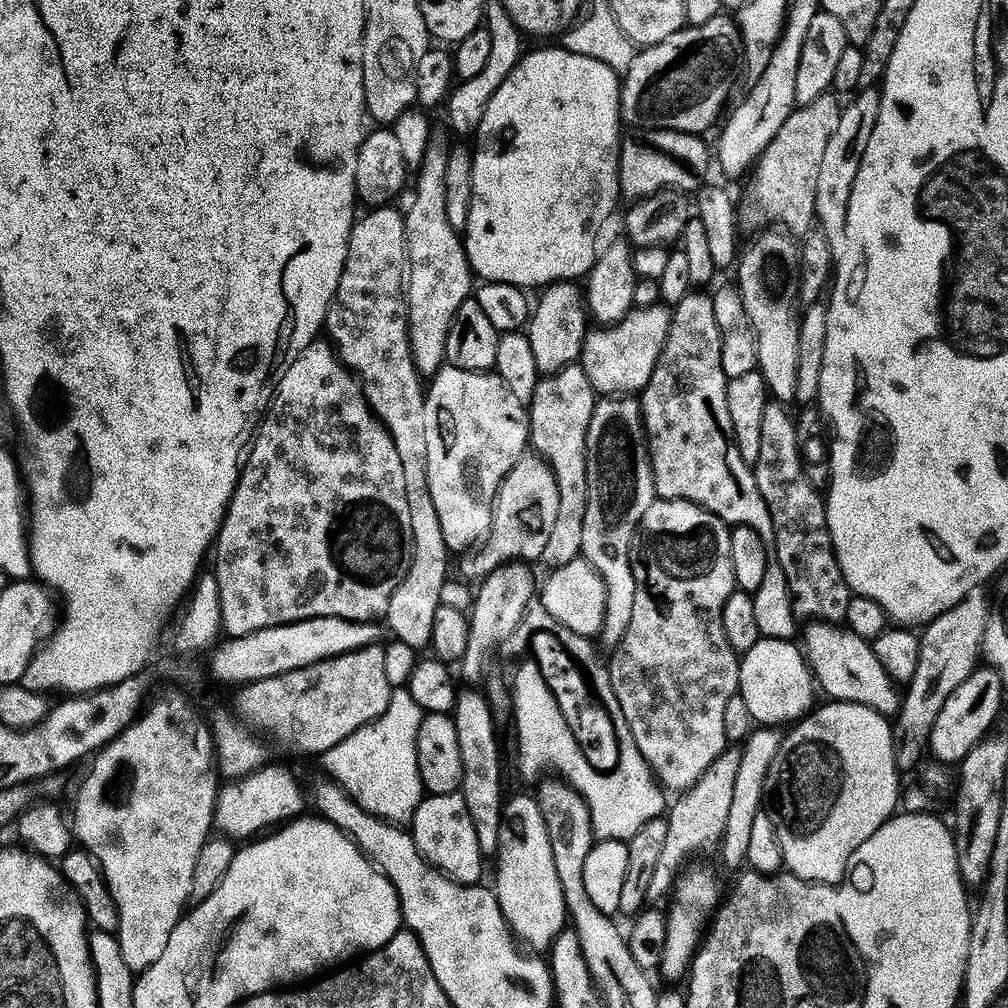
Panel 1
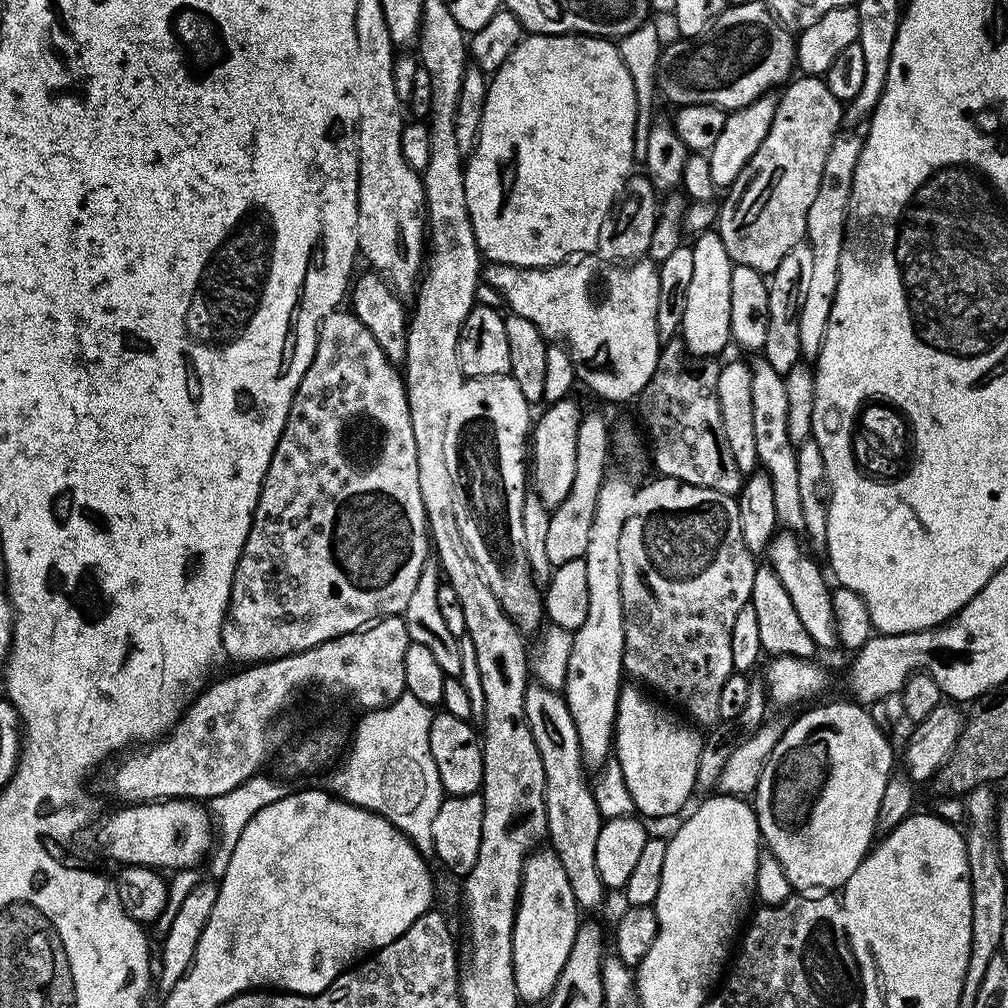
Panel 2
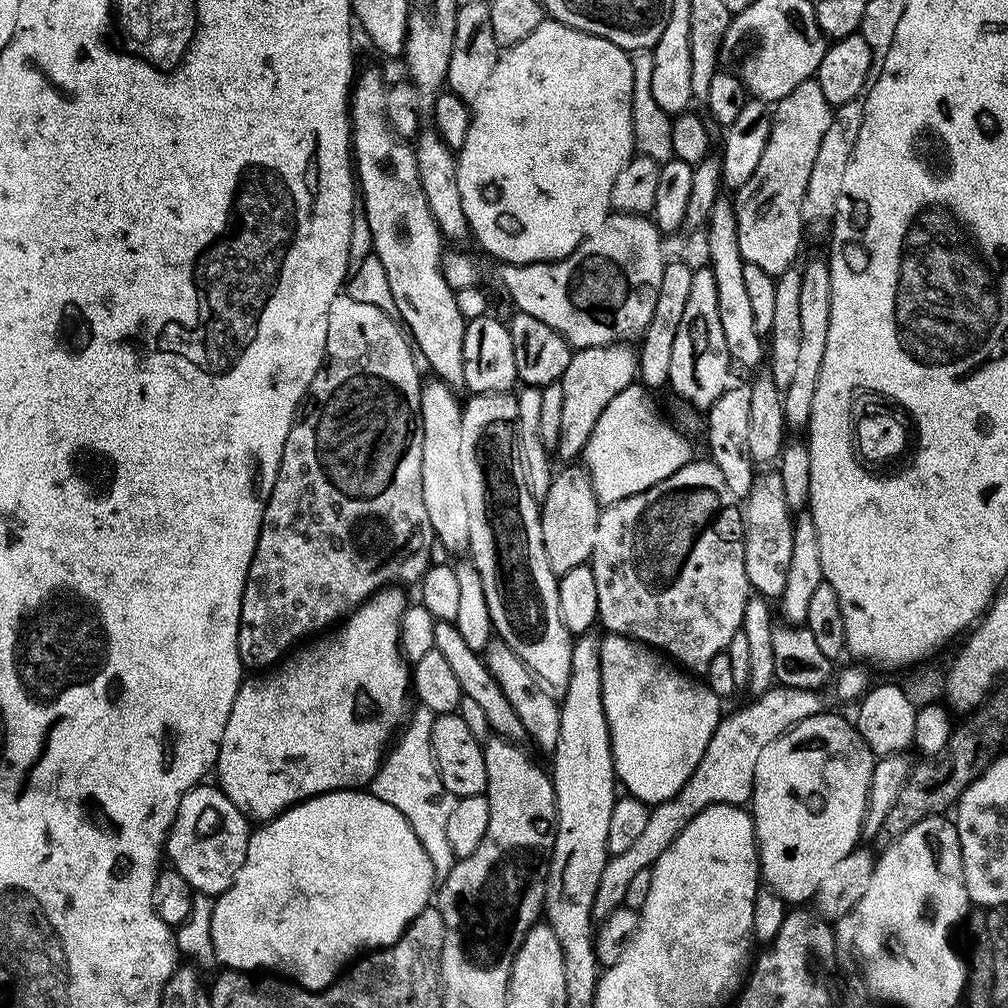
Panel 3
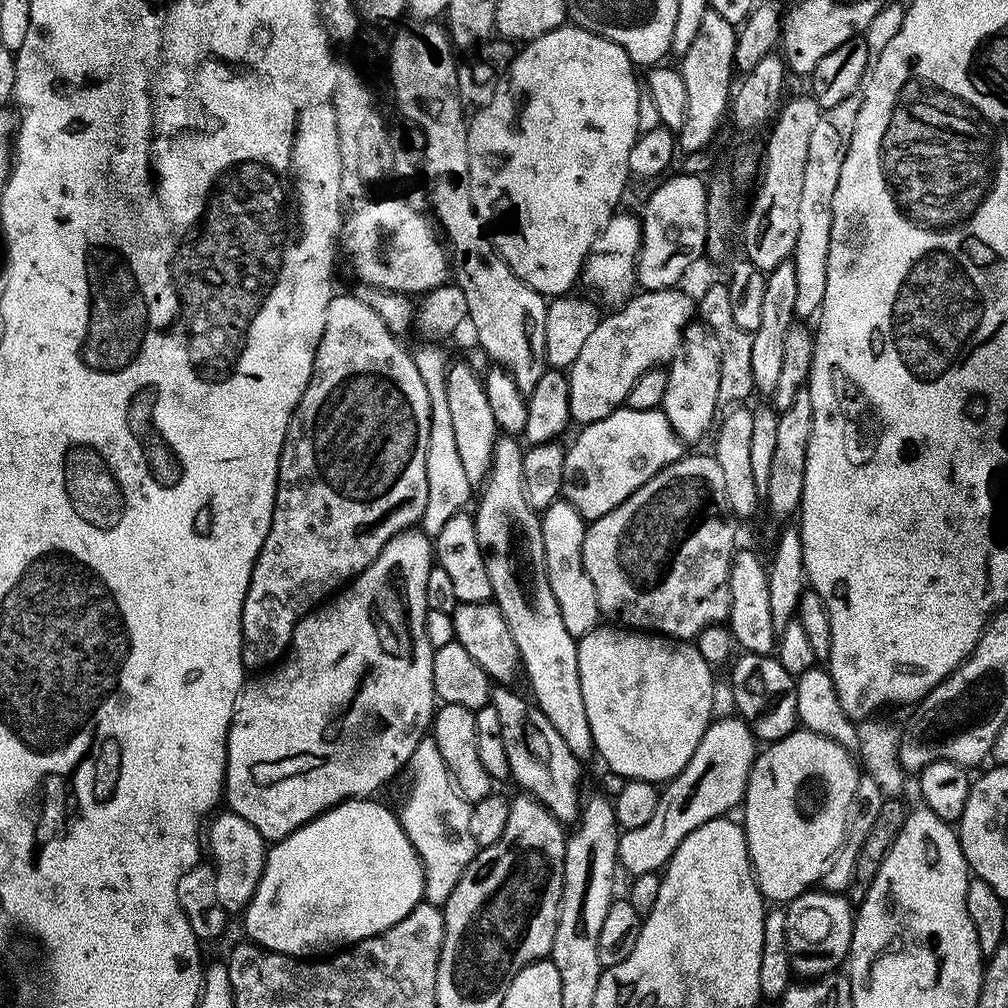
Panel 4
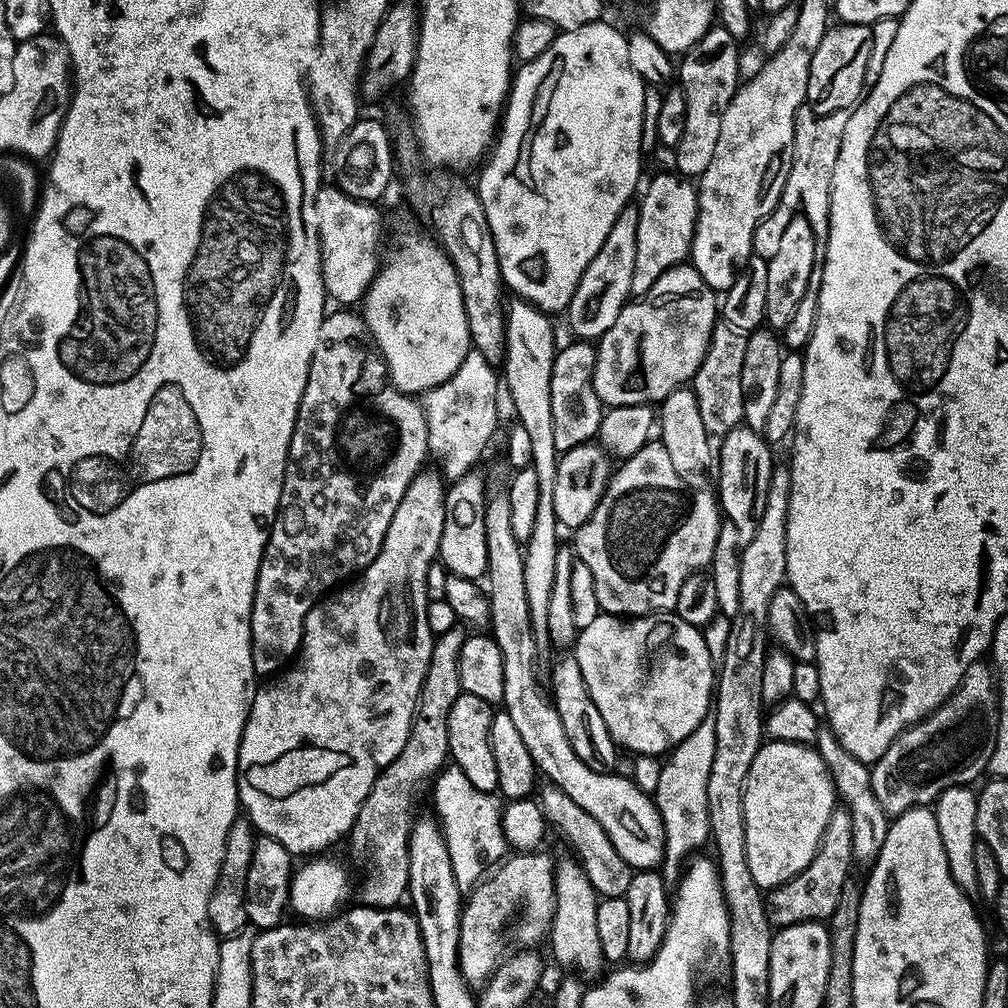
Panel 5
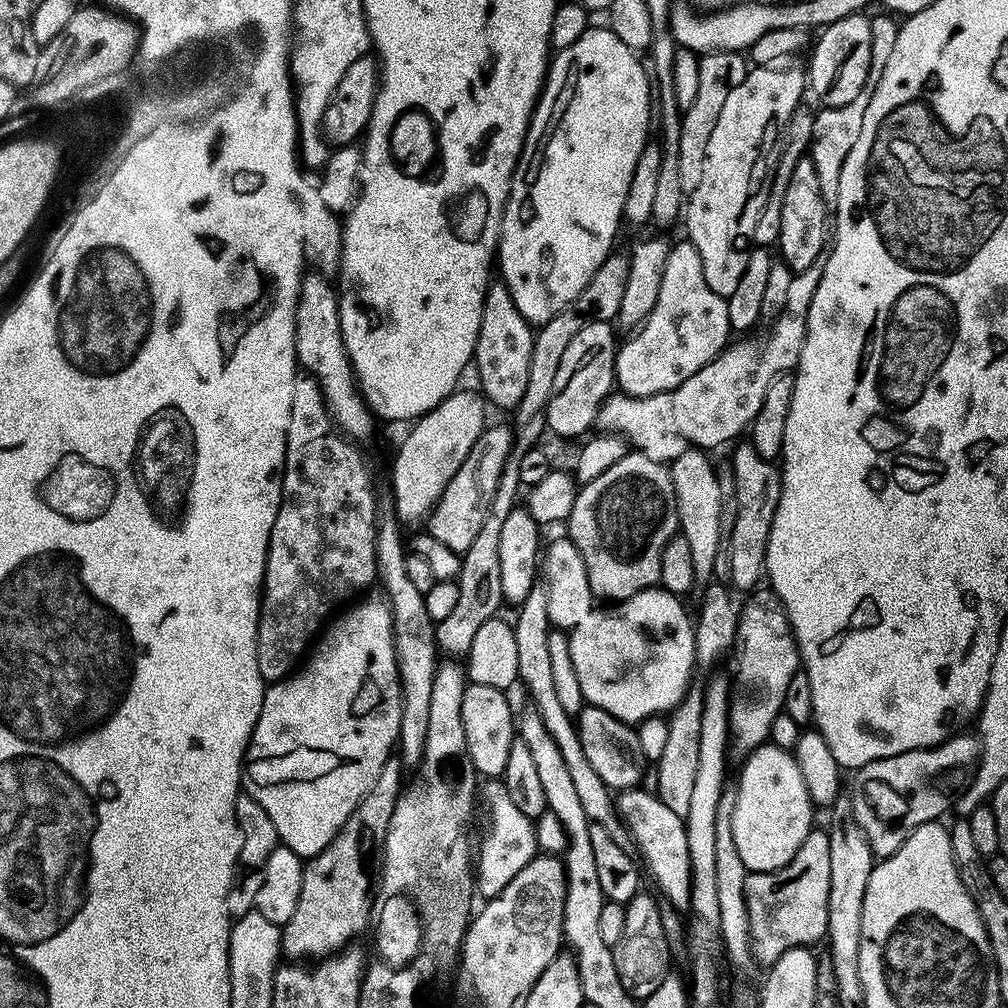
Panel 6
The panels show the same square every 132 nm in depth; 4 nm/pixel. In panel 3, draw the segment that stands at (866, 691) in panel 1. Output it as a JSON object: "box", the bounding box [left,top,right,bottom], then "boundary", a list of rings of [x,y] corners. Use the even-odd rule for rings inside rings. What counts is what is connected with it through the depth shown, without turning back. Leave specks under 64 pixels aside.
{"box":[743,470,794,597],"boundary":[[[764,470],[752,481],[752,489],[743,505],[744,514],[744,557],[746,558],[746,578],[749,589],[755,590],[761,597],[779,597],[781,590],[788,585],[790,562],[794,554],[794,514],[786,502],[786,489],[782,487],[779,471]]]}

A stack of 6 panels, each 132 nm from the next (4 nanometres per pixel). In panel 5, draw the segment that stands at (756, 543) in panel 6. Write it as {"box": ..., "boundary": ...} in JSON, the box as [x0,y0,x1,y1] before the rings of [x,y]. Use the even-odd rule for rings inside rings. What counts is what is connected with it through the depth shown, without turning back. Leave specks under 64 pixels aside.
{"box":[718,426,774,545],"boundary":[[[737,426],[730,430],[722,442],[718,464],[720,463],[720,484],[718,499],[721,513],[740,536],[741,545],[748,544],[758,530],[758,522],[766,506],[766,492],[770,490],[770,474],[774,467],[773,449],[763,435],[747,426]]]}

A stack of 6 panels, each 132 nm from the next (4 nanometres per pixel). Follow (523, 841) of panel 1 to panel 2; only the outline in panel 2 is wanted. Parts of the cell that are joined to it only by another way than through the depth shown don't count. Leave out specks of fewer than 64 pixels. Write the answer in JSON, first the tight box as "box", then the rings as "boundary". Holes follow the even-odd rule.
{"box":[512,846,582,1005],"boundary":[[[544,846],[533,851],[524,862],[524,877],[520,883],[520,905],[516,907],[512,935],[512,969],[516,994],[521,1001],[529,1000],[530,1003],[539,1005],[547,1000],[558,982],[558,974],[562,974],[562,966],[566,966],[566,958],[570,958],[570,946],[574,946],[574,934],[578,934],[581,923],[582,909],[574,898],[574,890],[570,890],[570,878],[566,878],[562,862],[551,847]]]}

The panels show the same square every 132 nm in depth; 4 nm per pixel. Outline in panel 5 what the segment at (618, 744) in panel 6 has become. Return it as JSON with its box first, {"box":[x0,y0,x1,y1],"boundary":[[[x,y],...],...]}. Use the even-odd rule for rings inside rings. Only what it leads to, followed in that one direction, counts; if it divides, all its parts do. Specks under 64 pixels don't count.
{"box":[550,654,618,773],"boundary":[[[564,654],[552,668],[552,688],[550,684],[550,699],[556,705],[558,718],[562,718],[562,730],[566,730],[566,738],[570,738],[570,746],[574,746],[574,754],[590,766],[590,770],[611,773],[616,764],[618,745],[616,740],[606,730],[606,722],[602,722],[602,714],[598,714],[598,706],[590,698],[590,694],[582,679],[582,670],[578,666],[575,655]]]}

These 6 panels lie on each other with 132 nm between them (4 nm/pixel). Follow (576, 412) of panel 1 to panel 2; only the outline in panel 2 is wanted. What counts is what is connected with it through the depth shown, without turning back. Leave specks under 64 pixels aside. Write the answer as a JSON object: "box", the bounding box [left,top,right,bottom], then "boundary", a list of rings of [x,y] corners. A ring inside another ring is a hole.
{"box":[546,412,610,565],"boundary":[[[592,412],[581,415],[580,425],[578,426],[578,462],[574,466],[574,486],[570,486],[570,494],[566,494],[557,508],[551,509],[548,521],[550,531],[546,533],[546,558],[552,565],[562,562],[574,562],[584,559],[586,546],[590,542],[590,526],[594,522],[594,510],[598,506],[598,494],[604,481],[604,477],[609,475],[608,468],[608,448],[610,452],[610,424],[603,420],[598,413]]]}

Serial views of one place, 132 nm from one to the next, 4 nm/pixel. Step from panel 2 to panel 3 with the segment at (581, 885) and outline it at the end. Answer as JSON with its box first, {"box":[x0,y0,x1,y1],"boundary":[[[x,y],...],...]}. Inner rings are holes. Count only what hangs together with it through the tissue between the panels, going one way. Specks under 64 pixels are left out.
{"box":[482,638,560,754],"boundary":[[[493,638],[488,641],[488,647],[482,653],[484,665],[490,670],[494,682],[506,694],[506,702],[514,706],[514,714],[518,714],[518,722],[522,722],[527,739],[533,740],[545,754],[556,751],[558,742],[558,726],[560,725],[560,705],[557,697],[543,684],[534,683],[532,671],[504,644],[503,640]],[[532,684],[534,685],[532,688]]]}

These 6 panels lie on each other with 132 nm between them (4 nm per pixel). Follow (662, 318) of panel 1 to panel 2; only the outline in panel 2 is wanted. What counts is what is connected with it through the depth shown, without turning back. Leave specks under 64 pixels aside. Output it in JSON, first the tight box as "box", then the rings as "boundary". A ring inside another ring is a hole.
{"box":[482,254,662,401],"boundary":[[[581,254],[575,258],[566,259],[560,264],[552,264],[549,268],[519,268],[509,264],[489,263],[483,269],[482,280],[483,283],[489,284],[490,287],[493,287],[498,292],[501,301],[506,306],[508,303],[509,309],[507,311],[511,315],[521,316],[526,318],[526,321],[533,323],[545,341],[562,342],[563,347],[568,349],[572,359],[577,381],[581,385],[584,383],[594,395],[601,396],[604,400],[635,401],[639,397],[640,391],[646,386],[646,382],[650,382],[650,378],[658,366],[662,341],[659,338],[657,325],[659,274],[657,272],[657,265],[653,264],[649,259],[638,259],[625,266],[623,263],[613,263],[611,260],[605,260],[599,254]]]}

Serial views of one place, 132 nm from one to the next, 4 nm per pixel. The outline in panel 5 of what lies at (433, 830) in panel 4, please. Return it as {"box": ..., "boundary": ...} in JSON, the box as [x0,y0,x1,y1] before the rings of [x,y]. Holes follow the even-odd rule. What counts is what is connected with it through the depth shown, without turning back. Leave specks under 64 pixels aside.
{"box":[432,766,505,894],"boundary":[[[454,766],[445,767],[435,777],[435,784],[436,789],[432,792],[432,800],[436,803],[434,816],[449,850],[458,890],[461,894],[467,894],[485,879],[489,869],[505,859],[502,804],[500,800],[495,800],[497,797],[493,793],[478,790],[478,786],[473,786],[470,778],[466,778],[466,774]]]}

